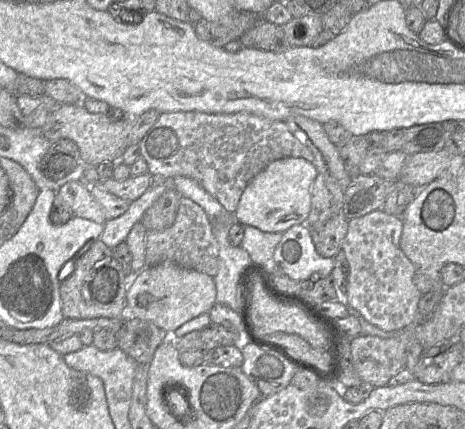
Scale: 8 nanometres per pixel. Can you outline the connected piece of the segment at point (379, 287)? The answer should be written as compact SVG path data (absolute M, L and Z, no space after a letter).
M379 209L349 220L347 234L341 243L341 251L345 253L349 264L347 303L365 320L384 331L399 331L417 322L418 302L423 295L413 282L417 269L400 248L402 228L401 217L387 214Z

